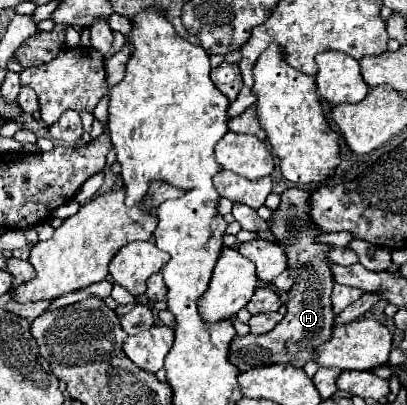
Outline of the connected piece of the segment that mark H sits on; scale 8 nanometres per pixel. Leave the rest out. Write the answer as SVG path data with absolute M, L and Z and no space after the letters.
M289 188L281 194L281 204L277 210L273 210L269 218L271 232L277 238L277 244L287 254L287 270L295 280L295 284L289 290L287 314L271 332L265 332L261 336L255 334L237 336L231 342L231 362L243 372L269 364L291 364L295 368L303 368L307 362L317 362L317 348L327 340L331 340L335 324L335 314L331 312L331 290L335 280L331 274L329 252L333 250L333 246L317 242L321 230L311 220L309 212L311 212L311 190Z

